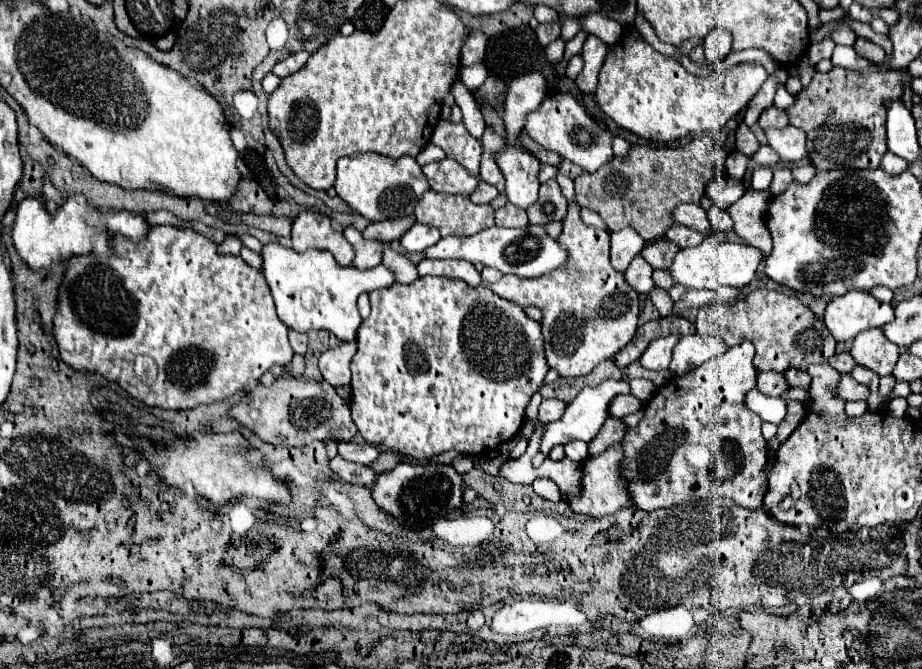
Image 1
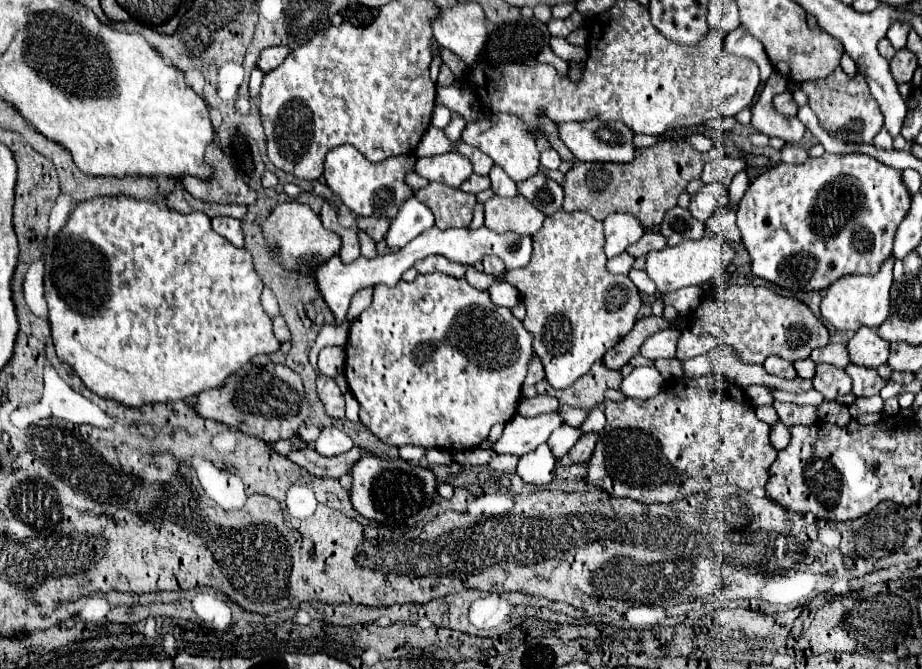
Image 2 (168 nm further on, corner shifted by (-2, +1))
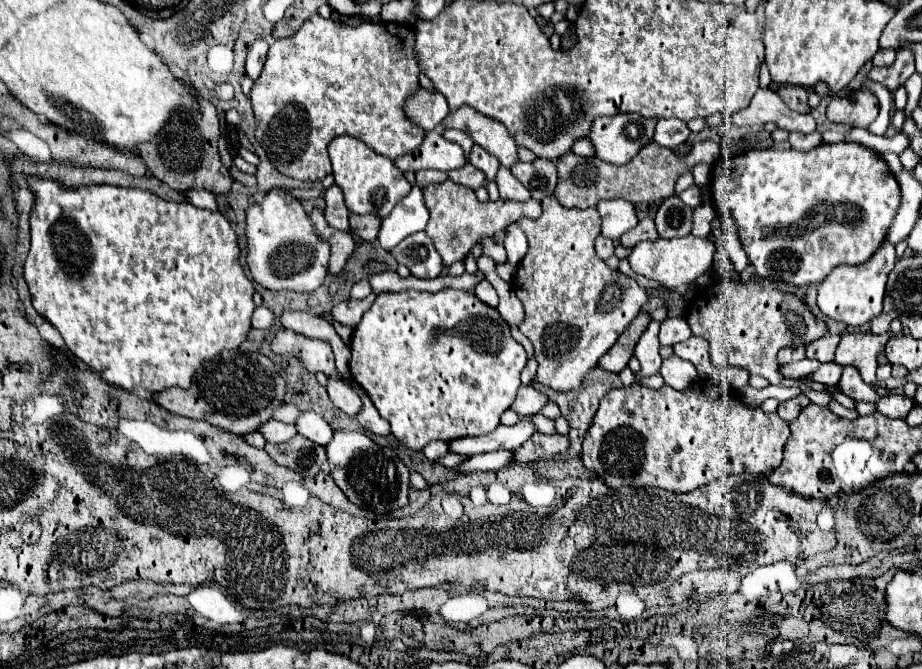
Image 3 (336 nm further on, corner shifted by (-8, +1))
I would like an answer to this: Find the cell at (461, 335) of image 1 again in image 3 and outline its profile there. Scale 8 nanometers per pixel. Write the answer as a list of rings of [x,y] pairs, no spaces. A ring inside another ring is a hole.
[[[445,288],[439,292],[419,292],[419,290],[403,290],[403,292],[381,292],[377,294],[377,300],[373,302],[373,306],[363,314],[361,322],[357,324],[357,328],[353,330],[353,340],[351,340],[351,374],[355,378],[355,382],[369,394],[373,406],[377,408],[377,412],[391,424],[391,432],[393,436],[405,444],[411,450],[421,450],[427,442],[431,440],[453,440],[453,438],[461,438],[461,436],[483,436],[487,432],[493,432],[493,428],[497,428],[499,424],[499,416],[513,404],[517,388],[521,386],[519,374],[527,364],[527,354],[523,350],[521,344],[517,344],[509,332],[507,322],[501,318],[501,314],[495,308],[489,308],[485,304],[481,304],[481,300],[477,300],[477,296],[467,294],[465,290],[453,290],[453,288]]]

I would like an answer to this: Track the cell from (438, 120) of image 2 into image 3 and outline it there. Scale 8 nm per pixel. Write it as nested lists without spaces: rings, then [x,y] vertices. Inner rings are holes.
[[[410,173],[404,174],[412,188],[411,192],[401,202],[397,202],[397,206],[381,220],[377,240],[385,250],[397,246],[407,236],[425,230],[425,222],[429,220],[429,212],[423,204],[423,194],[416,185],[415,177],[410,177]]]

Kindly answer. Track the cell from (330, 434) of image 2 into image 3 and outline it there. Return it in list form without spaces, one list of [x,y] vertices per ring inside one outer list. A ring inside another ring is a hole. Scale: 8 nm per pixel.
[[[311,410],[299,412],[299,416],[295,420],[295,430],[297,430],[297,434],[301,434],[321,446],[325,446],[329,442],[329,436],[333,436],[331,426],[319,414],[315,414]]]

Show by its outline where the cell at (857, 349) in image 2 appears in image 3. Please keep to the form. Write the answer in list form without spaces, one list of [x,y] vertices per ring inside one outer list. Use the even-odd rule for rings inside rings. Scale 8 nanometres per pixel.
[[[843,334],[835,352],[835,362],[841,366],[855,366],[861,378],[874,386],[877,352],[885,348],[887,338],[877,334]]]

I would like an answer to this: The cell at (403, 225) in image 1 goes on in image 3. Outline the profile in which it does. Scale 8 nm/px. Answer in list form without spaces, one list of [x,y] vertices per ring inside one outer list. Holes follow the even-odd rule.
[[[351,214],[349,226],[351,226],[351,232],[357,234],[363,242],[373,242],[377,238],[377,228],[381,226],[381,218]]]

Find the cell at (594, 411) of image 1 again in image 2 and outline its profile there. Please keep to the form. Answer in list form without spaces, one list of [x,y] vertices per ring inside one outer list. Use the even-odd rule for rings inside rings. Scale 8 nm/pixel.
[[[551,412],[547,416],[535,416],[535,418],[525,418],[515,414],[511,424],[505,424],[503,436],[493,446],[493,450],[499,454],[515,454],[515,456],[529,454],[537,446],[545,444],[553,434],[553,430],[557,430],[563,424],[565,422],[559,412]]]

